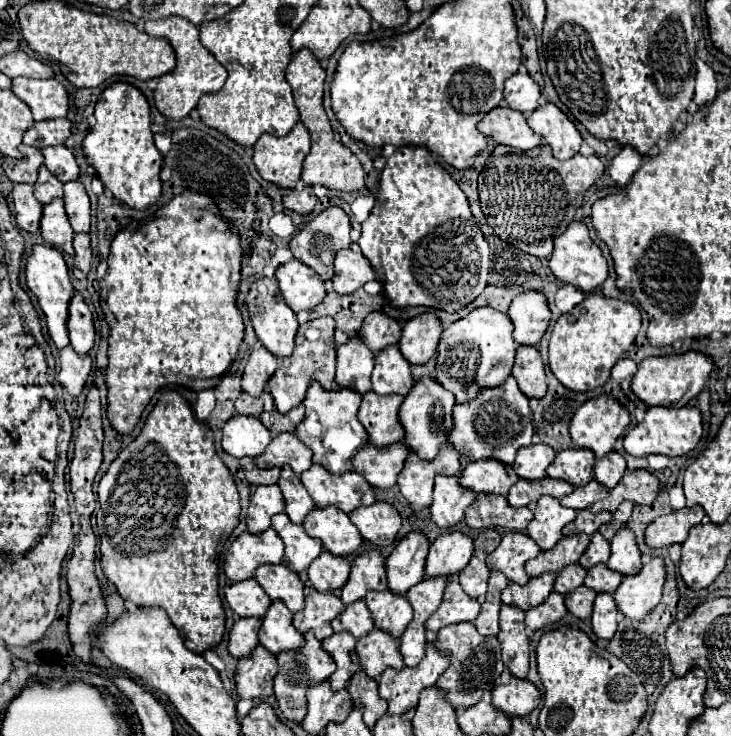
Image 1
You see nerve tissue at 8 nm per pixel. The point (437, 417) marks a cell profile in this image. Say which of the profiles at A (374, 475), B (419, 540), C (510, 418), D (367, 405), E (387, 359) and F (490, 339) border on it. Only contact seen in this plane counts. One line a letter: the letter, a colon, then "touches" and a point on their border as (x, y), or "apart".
A: touches (404, 447)
B: apart
C: touches (452, 424)
D: touches (399, 421)
E: touches (411, 388)
F: touches (445, 388)

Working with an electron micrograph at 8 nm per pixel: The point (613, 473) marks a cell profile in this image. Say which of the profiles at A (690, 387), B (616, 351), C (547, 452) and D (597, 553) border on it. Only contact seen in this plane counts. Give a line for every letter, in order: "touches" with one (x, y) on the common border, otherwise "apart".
A: apart
B: apart
C: apart
D: apart

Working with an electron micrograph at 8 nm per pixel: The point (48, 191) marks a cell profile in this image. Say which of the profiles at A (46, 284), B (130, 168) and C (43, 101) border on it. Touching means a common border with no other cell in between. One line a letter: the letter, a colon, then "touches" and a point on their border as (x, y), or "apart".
A: apart
B: apart
C: apart

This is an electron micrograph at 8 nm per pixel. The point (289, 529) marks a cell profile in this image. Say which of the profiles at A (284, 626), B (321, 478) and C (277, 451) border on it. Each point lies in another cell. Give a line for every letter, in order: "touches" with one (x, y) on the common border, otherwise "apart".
A: apart
B: apart
C: apart

